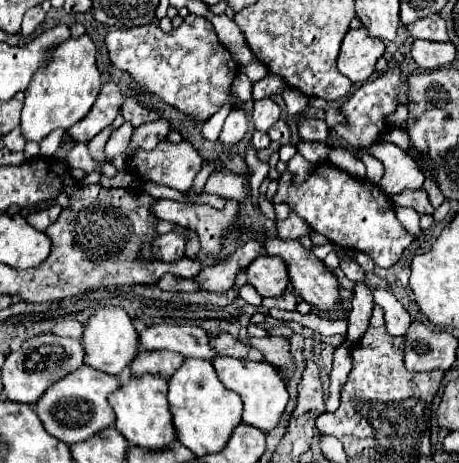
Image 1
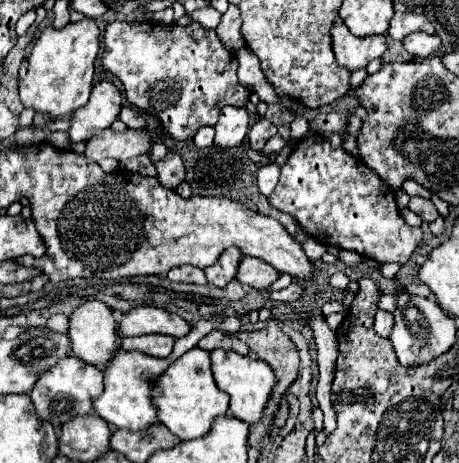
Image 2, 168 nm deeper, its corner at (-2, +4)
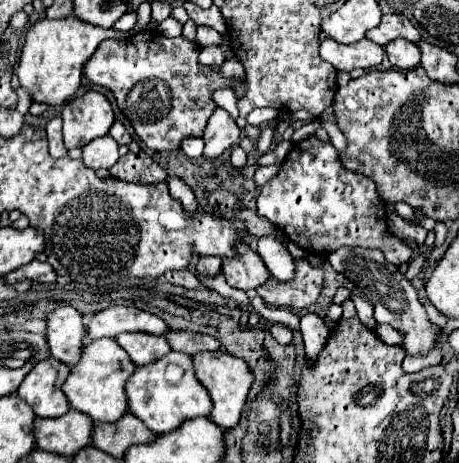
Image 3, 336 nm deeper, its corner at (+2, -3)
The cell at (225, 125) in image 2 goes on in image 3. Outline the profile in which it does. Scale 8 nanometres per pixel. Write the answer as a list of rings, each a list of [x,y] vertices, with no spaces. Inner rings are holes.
[[[216,107],[208,119],[202,139],[204,139],[204,157],[218,157],[238,143],[240,127],[228,115],[228,111]]]

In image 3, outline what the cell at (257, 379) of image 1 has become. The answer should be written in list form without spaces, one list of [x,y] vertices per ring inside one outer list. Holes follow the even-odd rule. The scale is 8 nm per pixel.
[[[220,351],[196,353],[196,355],[192,355],[192,363],[194,363],[194,371],[196,371],[198,381],[210,393],[210,399],[212,399],[212,411],[210,411],[208,419],[214,421],[222,429],[234,427],[240,419],[248,389],[252,385],[252,371],[248,369],[248,365],[242,359],[238,359],[230,353],[220,353]]]

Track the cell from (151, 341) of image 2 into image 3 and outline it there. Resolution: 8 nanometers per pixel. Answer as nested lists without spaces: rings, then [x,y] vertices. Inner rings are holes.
[[[120,333],[116,337],[118,345],[128,353],[134,365],[148,365],[152,359],[160,359],[160,355],[166,355],[170,351],[164,337],[146,335],[146,333]]]

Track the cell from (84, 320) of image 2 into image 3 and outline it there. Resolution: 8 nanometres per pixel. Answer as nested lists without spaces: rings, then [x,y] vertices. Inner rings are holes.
[[[58,307],[46,315],[46,341],[54,359],[72,367],[84,345],[82,315],[74,307]]]

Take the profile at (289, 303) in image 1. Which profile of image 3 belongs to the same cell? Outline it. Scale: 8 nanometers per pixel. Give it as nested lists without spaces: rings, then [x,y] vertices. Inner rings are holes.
[[[296,259],[296,271],[290,281],[280,283],[270,277],[262,287],[256,287],[256,293],[272,307],[306,309],[316,303],[322,291],[322,281],[322,267],[312,267],[308,259]]]

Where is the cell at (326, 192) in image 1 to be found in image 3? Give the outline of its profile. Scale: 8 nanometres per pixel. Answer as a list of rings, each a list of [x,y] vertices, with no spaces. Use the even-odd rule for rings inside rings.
[[[308,137],[300,143],[294,143],[292,151],[288,153],[286,161],[282,163],[276,177],[272,177],[258,195],[258,215],[268,219],[272,225],[276,225],[280,231],[286,233],[290,241],[300,245],[308,253],[332,253],[342,245],[348,247],[370,247],[380,249],[388,263],[402,265],[408,263],[412,257],[412,249],[402,243],[402,239],[394,237],[386,227],[386,209],[376,193],[376,185],[372,179],[364,175],[352,175],[352,171],[344,171],[340,167],[338,151],[332,143],[324,143],[318,137]]]

